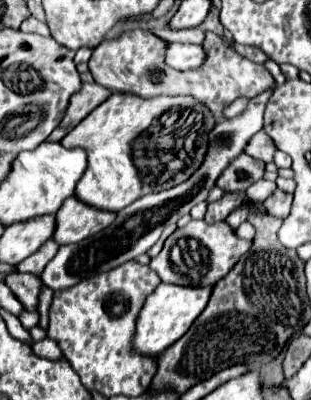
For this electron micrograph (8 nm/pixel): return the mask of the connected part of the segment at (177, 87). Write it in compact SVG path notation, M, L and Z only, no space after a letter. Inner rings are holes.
M132 29L124 31L114 39L104 39L98 47L92 49L92 57L88 61L88 69L96 83L108 87L110 91L126 91L140 97L156 97L156 95L192 95L200 103L204 103L216 119L220 119L224 105L230 105L236 97L256 97L266 89L276 85L274 77L264 65L252 63L246 57L238 55L230 45L224 43L212 31L206 31L202 47L206 51L206 61L198 69L176 71L164 65L164 41L156 39L150 31Z

